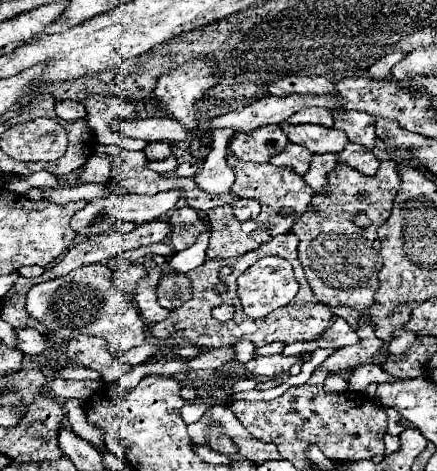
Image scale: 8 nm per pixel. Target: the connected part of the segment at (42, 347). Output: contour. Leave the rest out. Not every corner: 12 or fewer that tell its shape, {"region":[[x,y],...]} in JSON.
{"region":[[33,328],[17,332],[19,350],[41,356],[47,350],[45,338]]}

